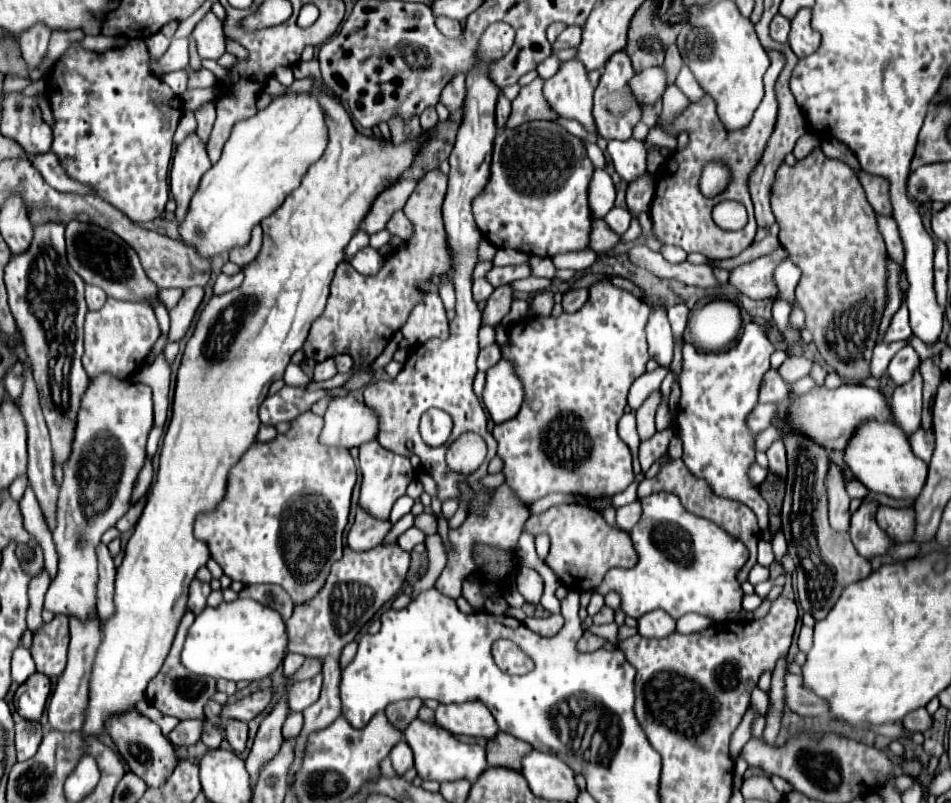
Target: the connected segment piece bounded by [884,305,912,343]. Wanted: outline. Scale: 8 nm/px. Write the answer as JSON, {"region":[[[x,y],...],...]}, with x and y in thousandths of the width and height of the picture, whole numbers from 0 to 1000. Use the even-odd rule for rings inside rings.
{"region":[[[948,380],[944,385],[944,390],[938,395],[938,402],[930,417],[930,425],[936,427],[936,425],[948,425],[948,422],[955,422],[959,417],[957,412],[957,402],[955,402],[955,382]]]}

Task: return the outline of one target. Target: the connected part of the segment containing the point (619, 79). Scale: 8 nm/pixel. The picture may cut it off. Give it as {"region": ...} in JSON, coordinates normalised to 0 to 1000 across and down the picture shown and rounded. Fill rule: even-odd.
{"region":[[[656,64],[646,66],[641,76],[635,81],[635,91],[625,113],[625,148],[627,148],[629,168],[635,173],[652,173],[652,176],[662,173],[667,156],[673,151],[673,128],[667,123],[662,111],[665,96],[667,96],[667,88]]]}

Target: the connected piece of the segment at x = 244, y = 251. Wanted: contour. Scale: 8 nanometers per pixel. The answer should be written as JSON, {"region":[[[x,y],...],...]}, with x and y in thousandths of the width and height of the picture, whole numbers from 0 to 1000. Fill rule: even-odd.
{"region":[[[269,280],[265,285],[263,303],[259,308],[248,308],[242,313],[242,325],[248,328],[250,333],[257,333],[259,328],[269,323],[269,318],[273,315],[273,305],[275,305],[275,285],[273,285],[273,280]]]}

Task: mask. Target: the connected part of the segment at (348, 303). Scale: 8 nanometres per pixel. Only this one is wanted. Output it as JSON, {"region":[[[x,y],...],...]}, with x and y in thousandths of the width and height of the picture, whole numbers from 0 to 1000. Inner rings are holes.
{"region":[[[461,210],[450,213],[440,223],[435,240],[425,255],[427,270],[435,278],[435,295],[425,313],[416,313],[404,325],[397,342],[383,345],[364,325],[353,333],[343,385],[328,402],[324,422],[318,432],[322,445],[341,450],[343,442],[360,437],[372,447],[374,457],[391,455],[408,430],[412,415],[427,402],[431,385],[442,375],[444,362],[440,360],[440,352],[452,350],[452,342],[471,340],[473,315],[467,303],[467,280],[463,265],[469,243],[469,223],[471,220]]]}

